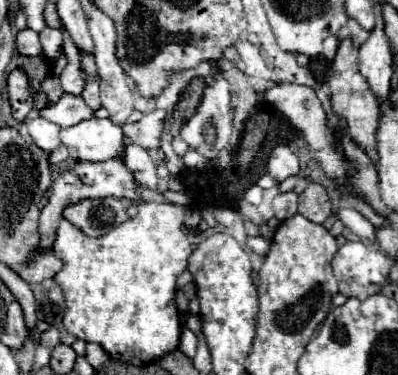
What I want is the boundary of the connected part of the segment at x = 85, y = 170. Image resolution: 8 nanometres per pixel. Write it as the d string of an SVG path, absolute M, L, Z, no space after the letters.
M108 159L108 161L102 161L102 163L80 161L70 171L64 171L62 175L58 175L54 179L54 183L52 183L50 201L40 213L40 221L38 221L40 243L38 243L38 247L42 251L52 249L54 237L56 237L56 227L60 223L64 207L68 207L68 205L72 205L72 203L76 203L80 199L100 199L100 197L120 197L120 199L136 199L136 197L140 197L138 183L134 181L132 173L128 171L128 167L122 161L118 161L118 159Z

